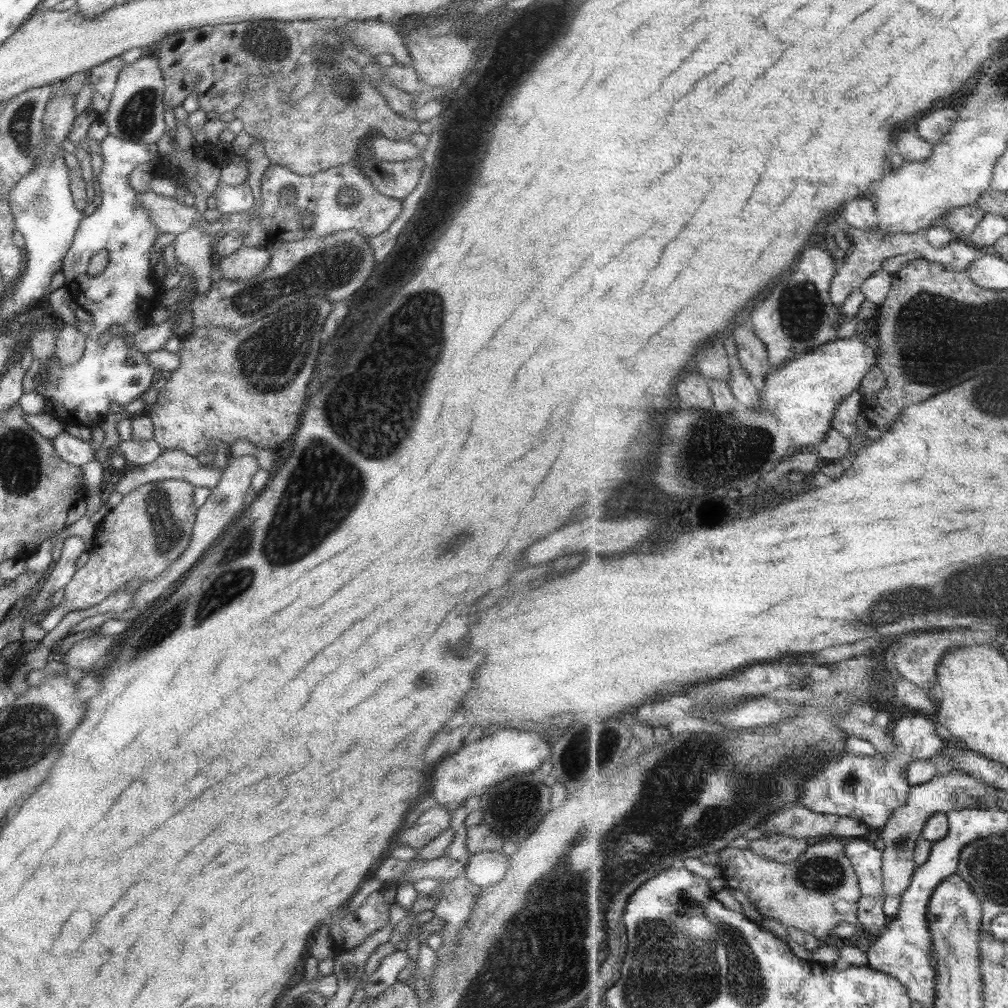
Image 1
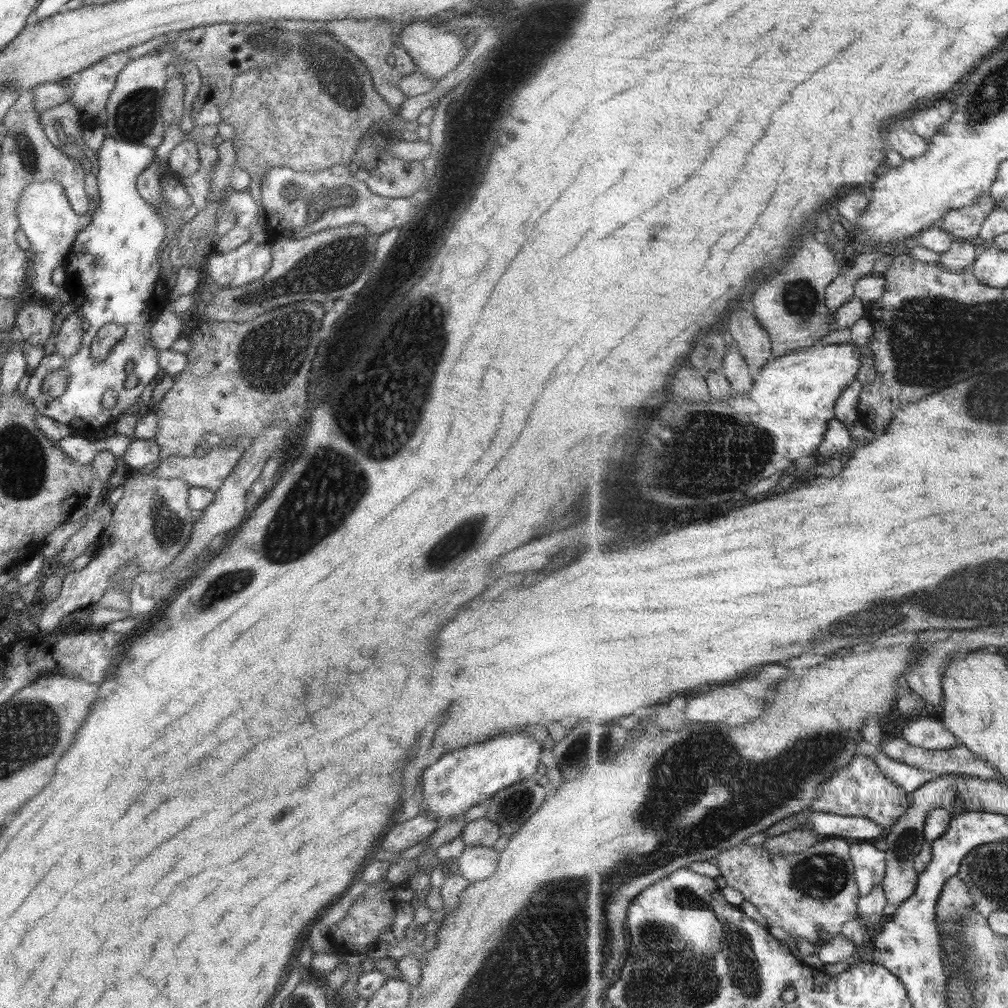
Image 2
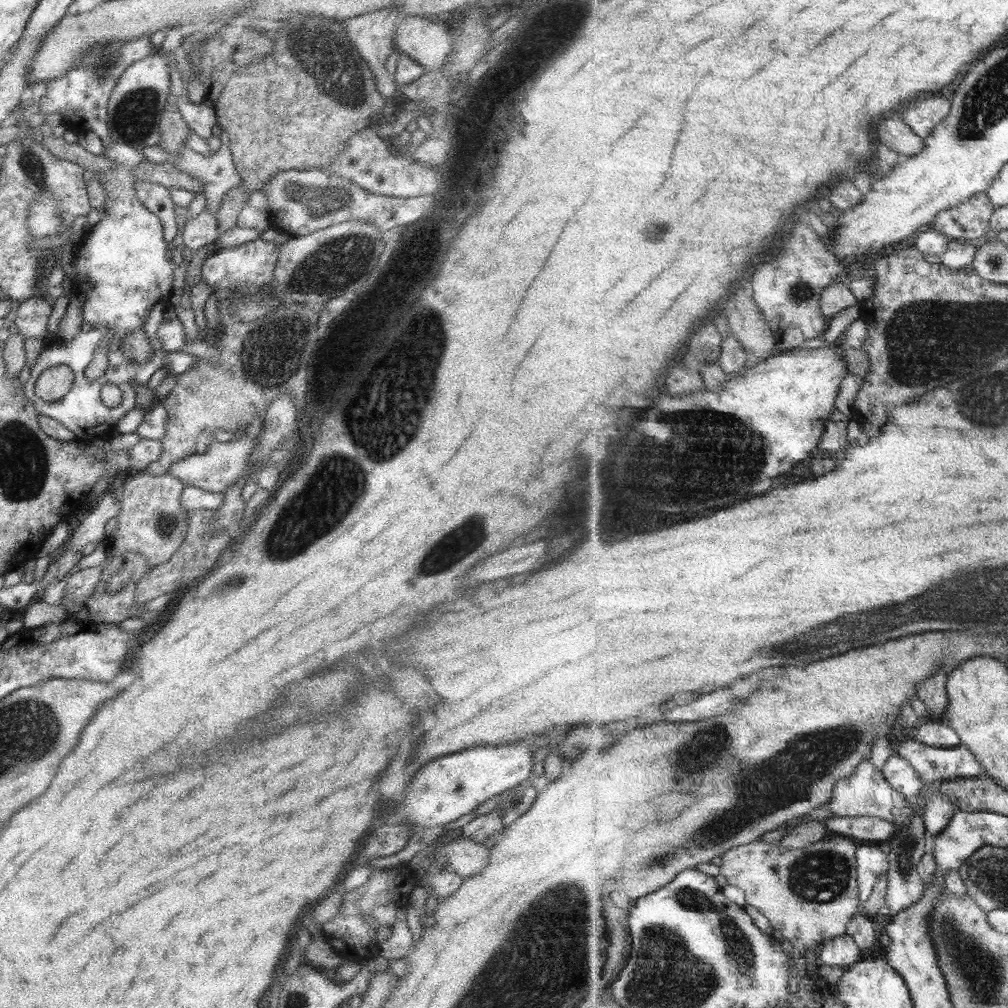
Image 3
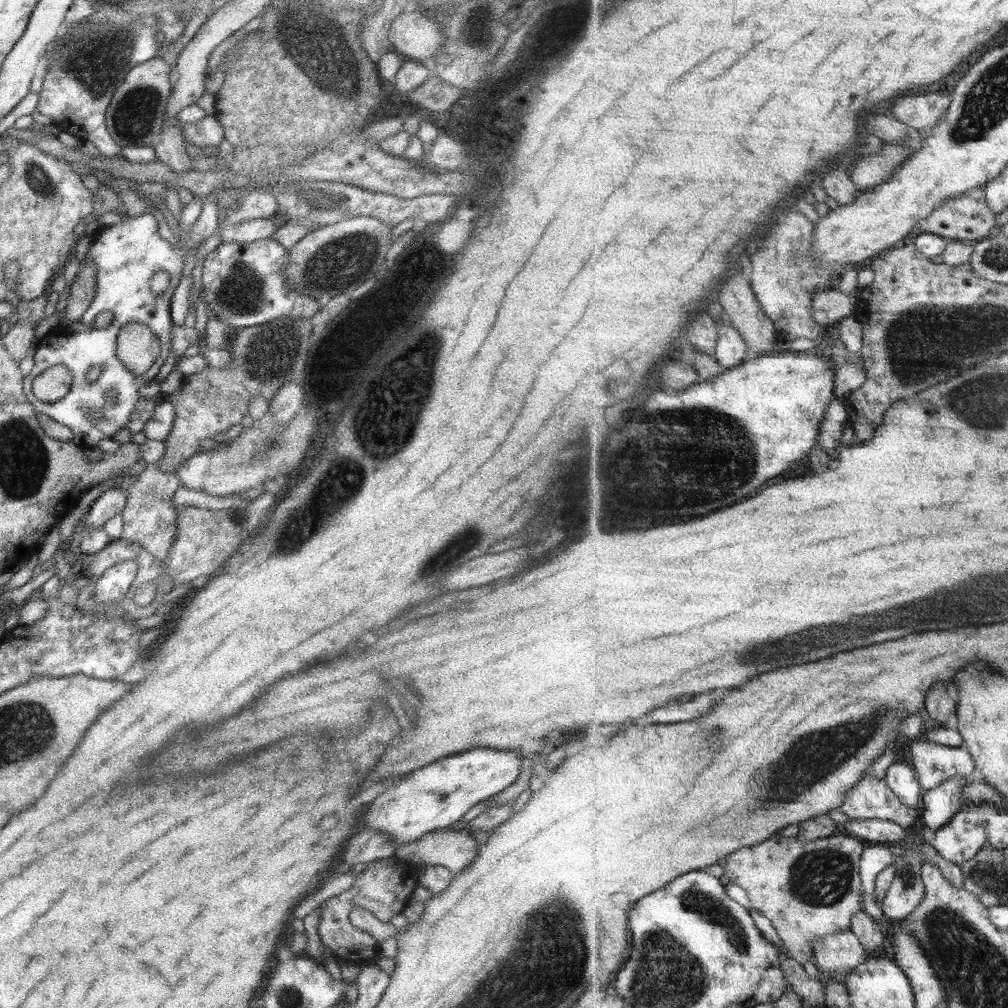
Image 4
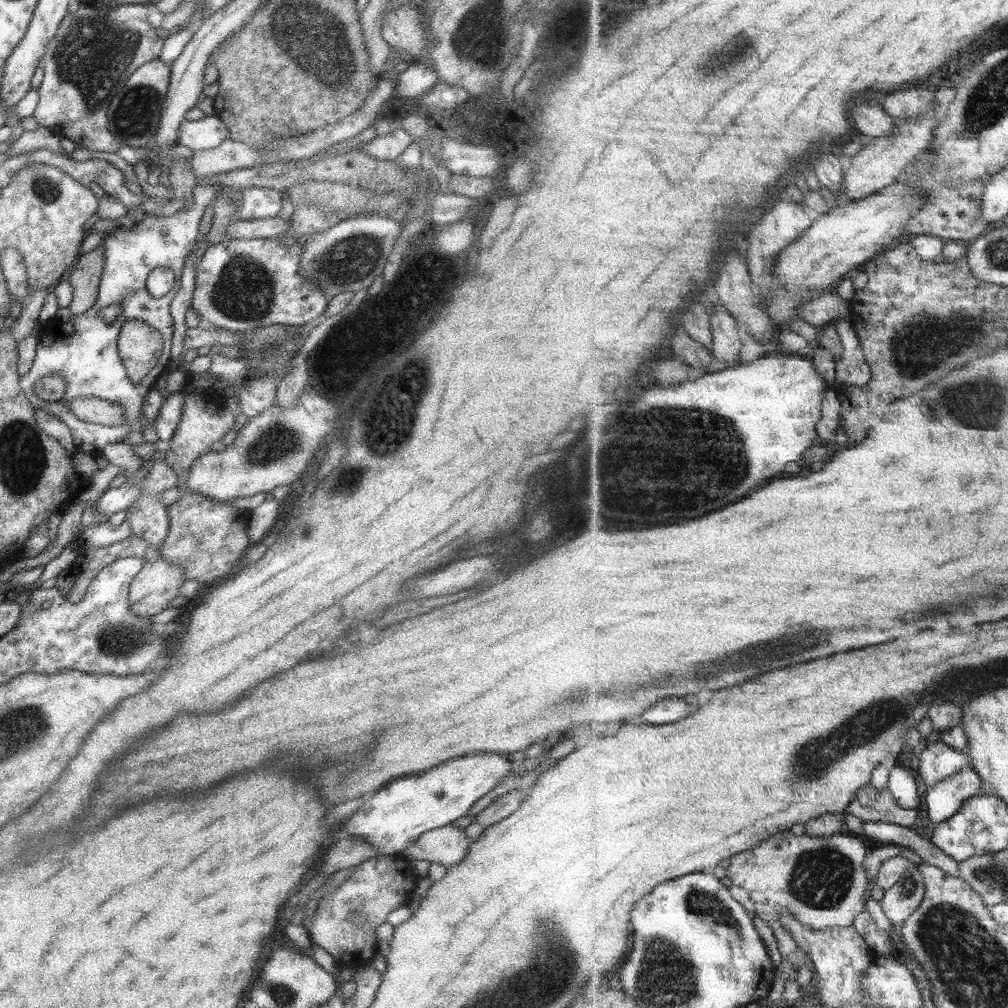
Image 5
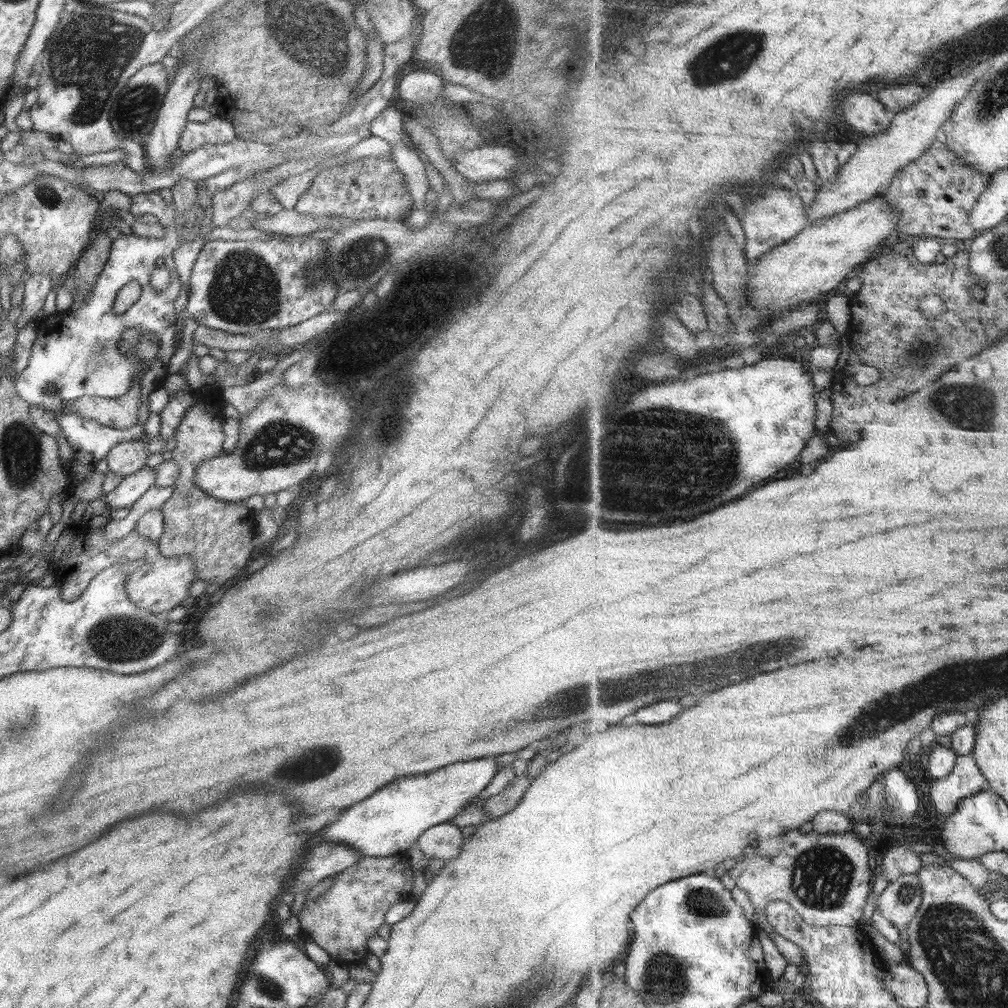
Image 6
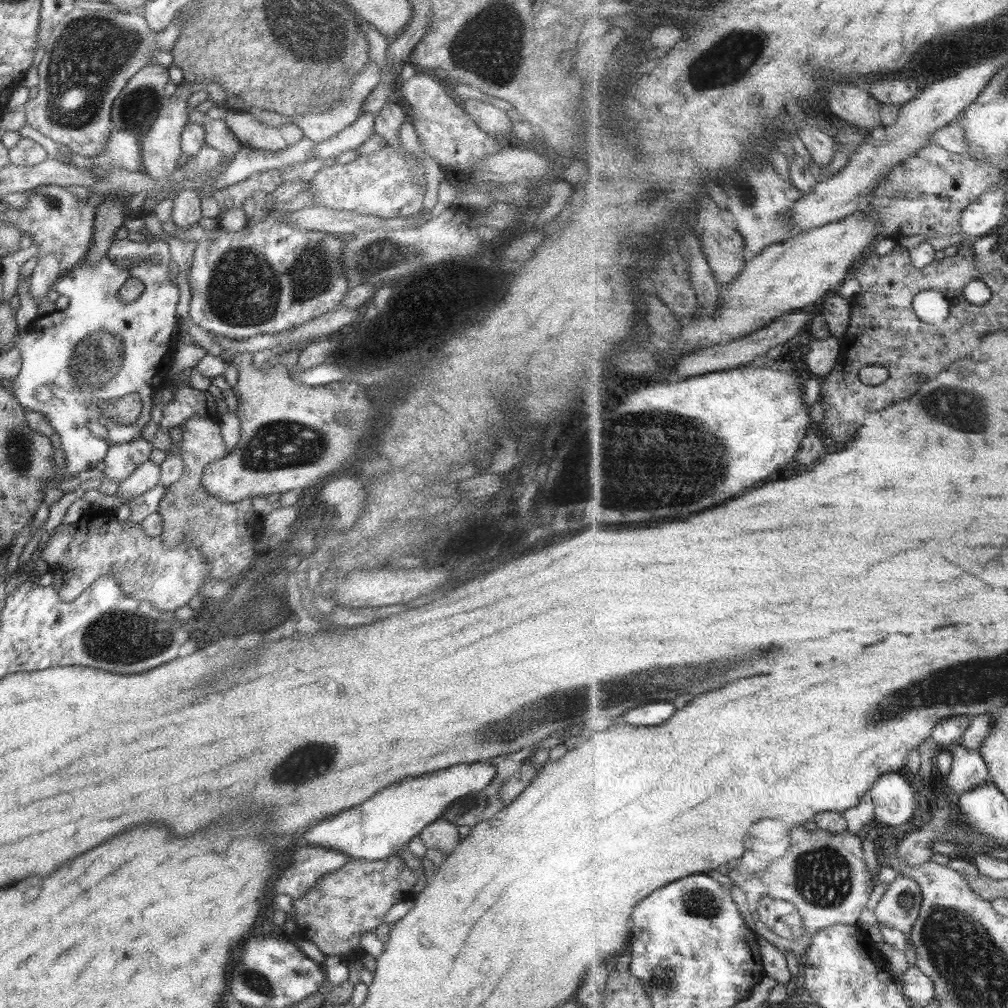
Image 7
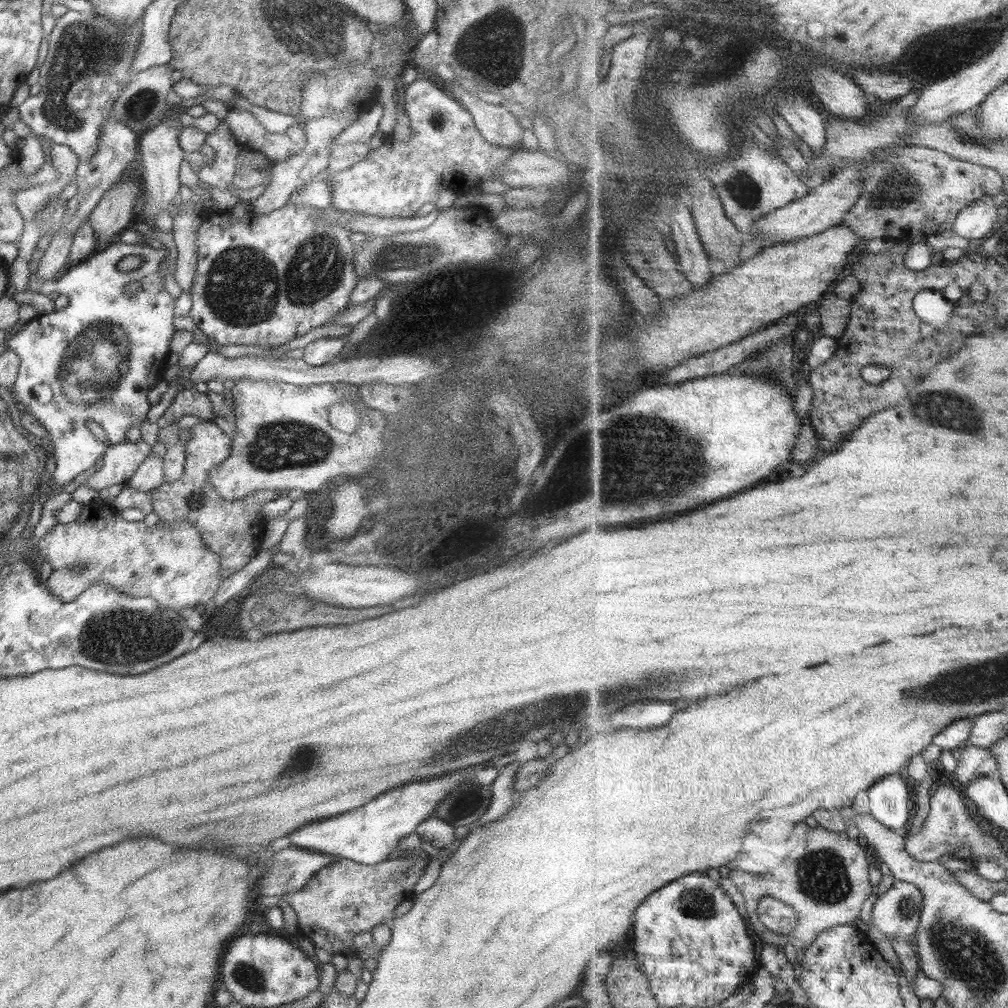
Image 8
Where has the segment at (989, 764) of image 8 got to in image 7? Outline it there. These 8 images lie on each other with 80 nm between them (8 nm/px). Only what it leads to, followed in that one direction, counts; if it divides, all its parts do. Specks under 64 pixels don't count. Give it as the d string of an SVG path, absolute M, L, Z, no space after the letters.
M957 744L950 751L954 757L951 773L943 784L945 789L933 792L934 795L942 794L946 798L959 797L991 780L989 767L987 767L980 749L967 750L964 746Z

